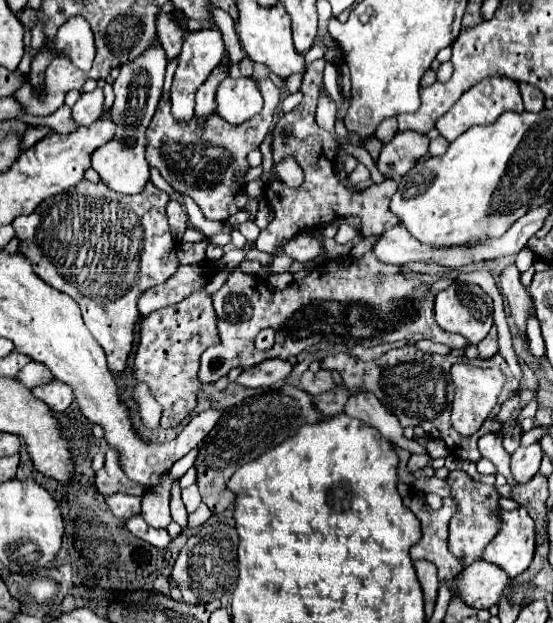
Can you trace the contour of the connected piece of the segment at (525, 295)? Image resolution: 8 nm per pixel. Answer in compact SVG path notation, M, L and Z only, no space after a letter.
M509 265L505 267L505 271L501 273L501 291L509 303L511 315L515 319L515 325L525 341L525 345L529 343L527 339L527 319L535 317L535 303L531 303L531 293L529 287L525 287L521 283L521 271L517 269L517 265Z

